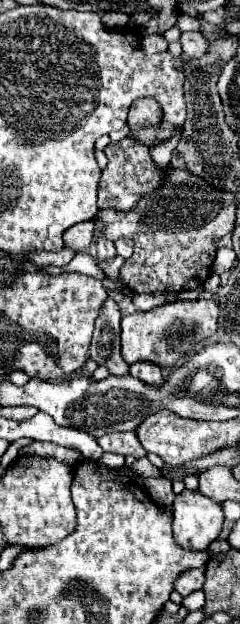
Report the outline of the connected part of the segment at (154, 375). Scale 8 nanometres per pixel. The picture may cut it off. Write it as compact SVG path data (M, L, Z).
M141 361L141 363L133 363L129 373L145 383L161 383L163 375L161 375L161 367L157 367L157 363L149 363L149 361Z

